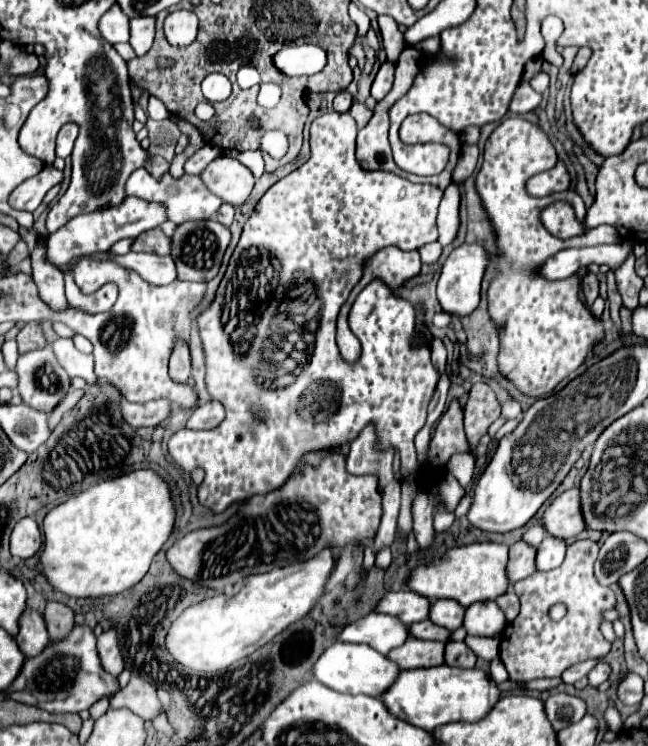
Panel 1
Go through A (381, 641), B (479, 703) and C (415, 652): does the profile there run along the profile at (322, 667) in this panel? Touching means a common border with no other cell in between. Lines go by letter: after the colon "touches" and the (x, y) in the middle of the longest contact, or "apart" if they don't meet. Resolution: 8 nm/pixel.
A: touches (364, 643)
B: touches (391, 684)
C: touches (393, 662)

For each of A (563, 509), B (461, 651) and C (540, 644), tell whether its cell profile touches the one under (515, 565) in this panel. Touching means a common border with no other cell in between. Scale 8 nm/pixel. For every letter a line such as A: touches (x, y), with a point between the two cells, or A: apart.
A: apart
B: apart
C: touches (525, 578)

